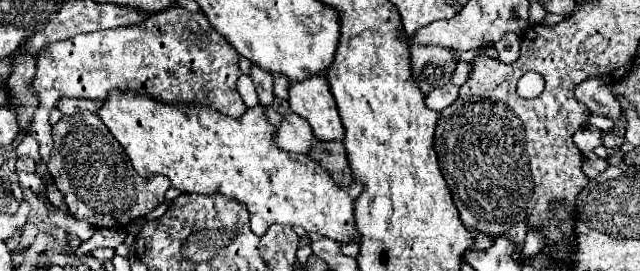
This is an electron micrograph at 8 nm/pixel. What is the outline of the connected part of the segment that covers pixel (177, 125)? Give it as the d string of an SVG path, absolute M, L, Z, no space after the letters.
M111 90L111 92L109 92L109 98L103 100L103 104L101 104L101 108L97 110L97 114L99 114L99 118L103 120L103 124L109 128L109 132L115 136L115 140L125 148L125 152L127 152L127 156L131 158L133 168L137 170L139 176L147 178L147 176L153 176L153 174L165 174L165 176L169 176L171 186L179 188L181 192L189 192L189 194L215 194L215 192L217 192L217 194L225 194L227 198L233 198L233 200L241 202L241 204L249 210L249 214L251 214L251 230L253 230L255 234L259 234L259 236L265 234L271 224L287 224L287 226L301 226L305 232L321 234L321 236L331 238L331 240L335 240L335 242L339 242L339 244L349 244L351 240L359 240L359 238L361 238L361 234L357 232L357 226L355 226L353 210L355 210L355 200L357 200L357 196L363 192L363 186L361 186L361 184L355 184L355 182L349 184L347 188L345 188L345 186L339 186L339 184L335 184L335 180L331 178L331 174L329 174L325 168L321 168L317 162L313 162L309 156L293 156L293 154L281 150L281 148L275 144L275 126L267 122L267 114L265 114L265 108L263 108L263 106L247 108L241 118L229 118L229 116L225 116L225 114L221 114L221 112L217 112L217 110L209 110L209 108L205 108L205 106L201 106L201 104L165 104L165 102L159 102L159 100L155 100L155 98L147 96L147 94L129 92L129 90L127 90L127 92L119 92L119 90L113 92L113 90Z

